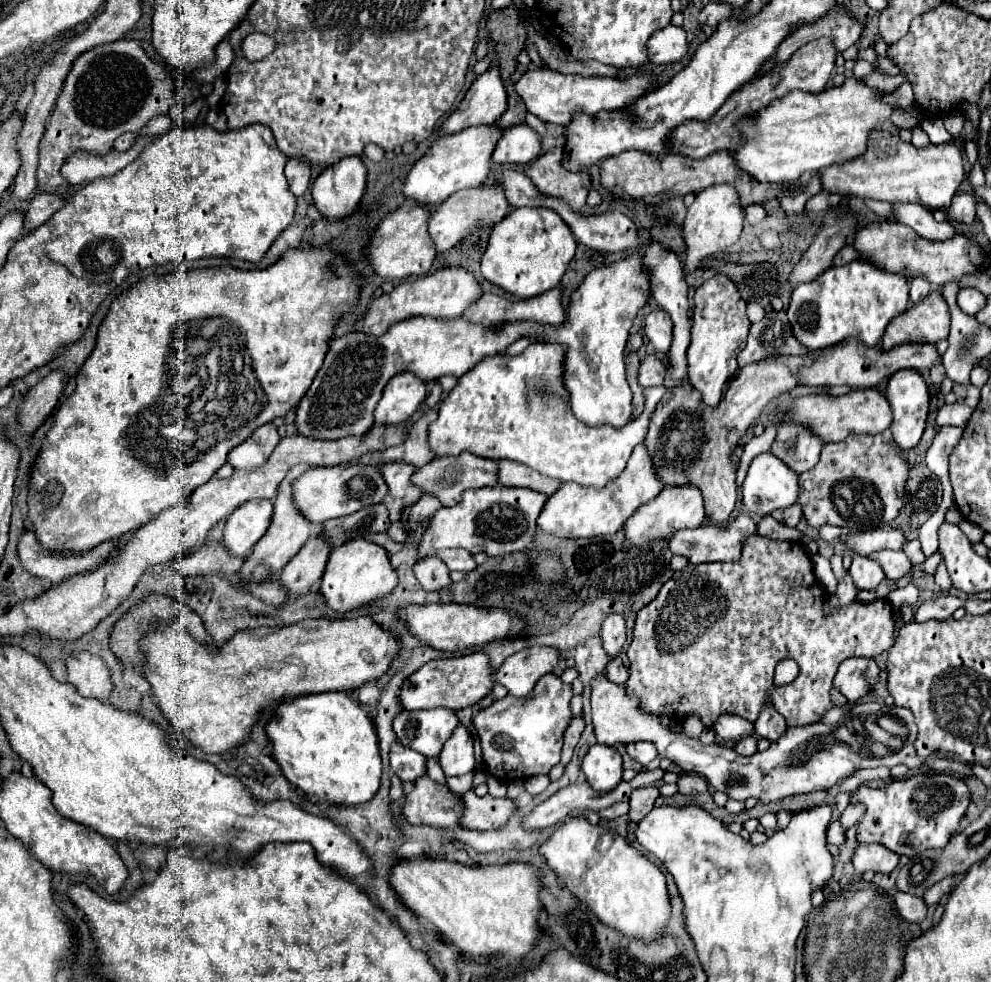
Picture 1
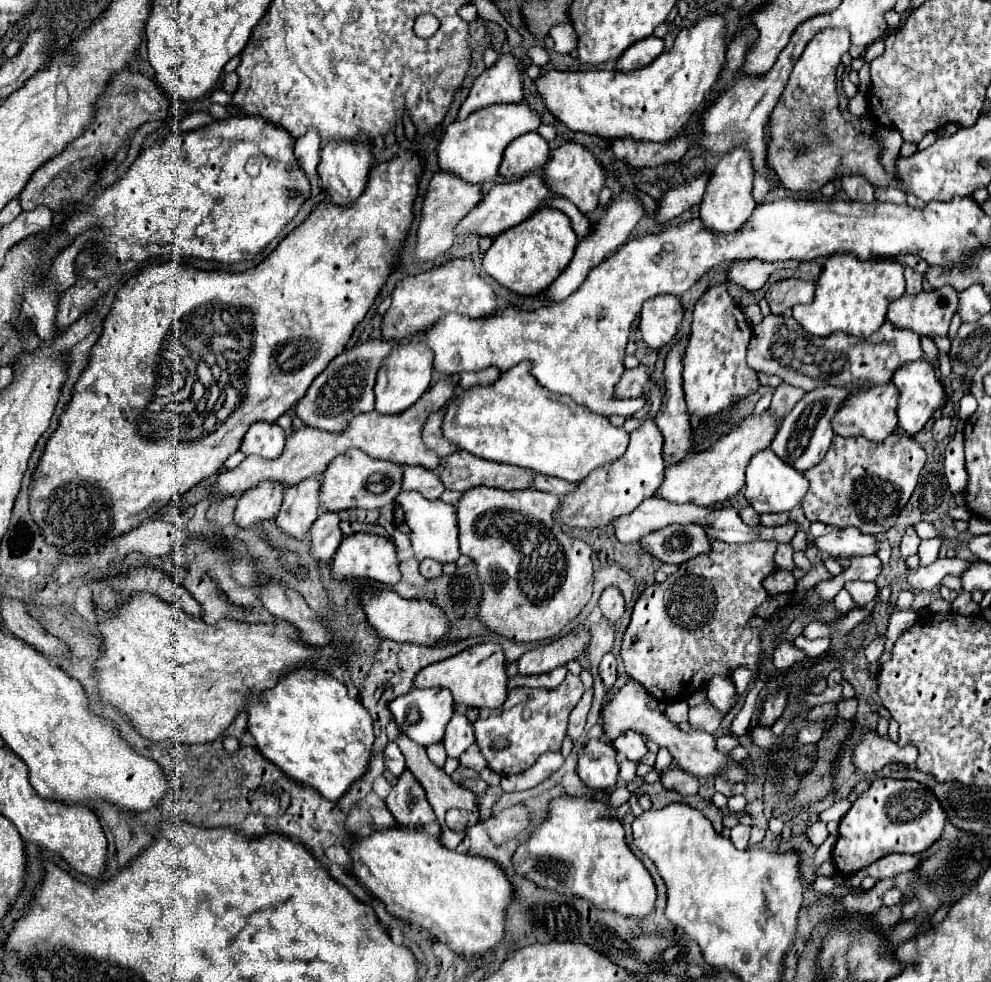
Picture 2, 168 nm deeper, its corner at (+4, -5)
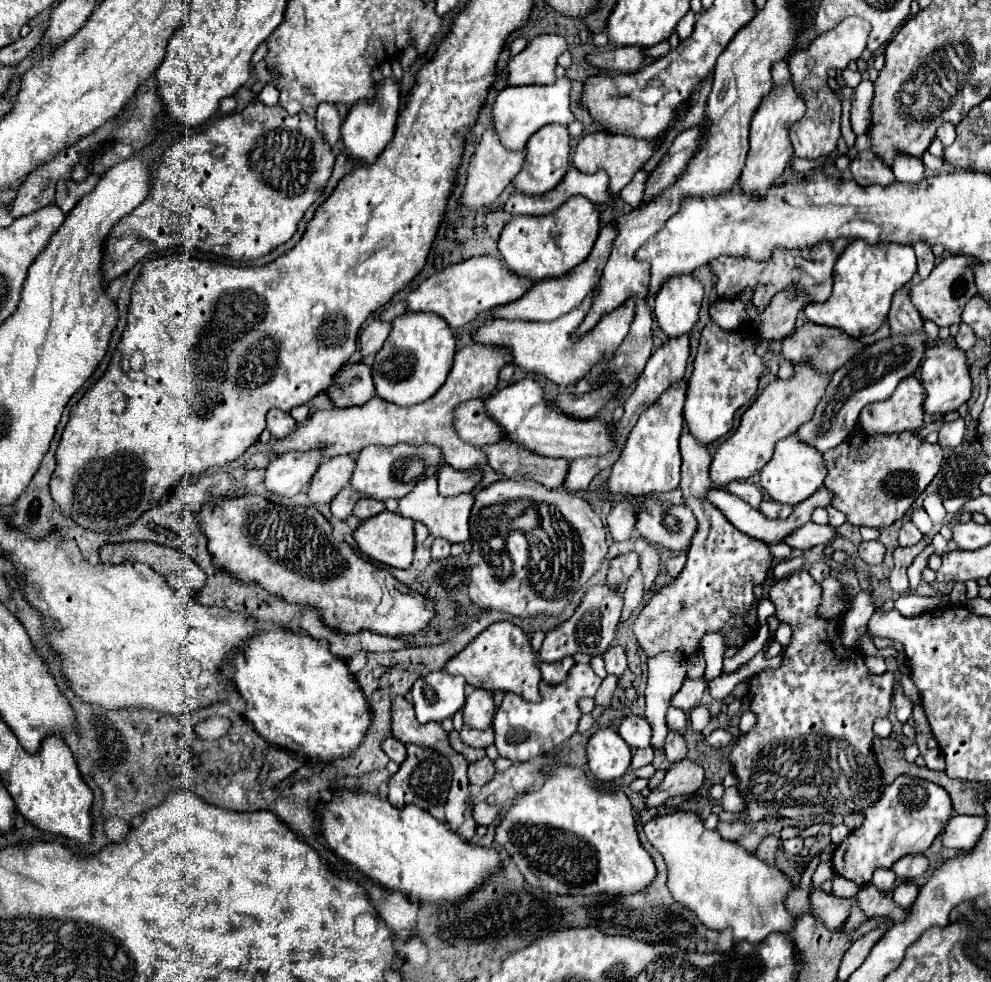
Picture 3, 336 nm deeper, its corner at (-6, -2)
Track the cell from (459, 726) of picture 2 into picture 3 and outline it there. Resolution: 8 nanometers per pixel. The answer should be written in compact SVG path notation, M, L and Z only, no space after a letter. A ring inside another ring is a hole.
M475 688L465 702L465 722L477 730L485 730L491 726L495 712L493 692L485 688Z

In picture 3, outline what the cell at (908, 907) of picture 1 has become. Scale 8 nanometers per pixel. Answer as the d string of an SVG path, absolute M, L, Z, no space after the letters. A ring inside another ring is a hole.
M903 882L903 884L899 884L899 886L893 890L893 900L895 900L901 908L905 908L905 910L909 910L909 908L913 906L913 902L915 902L917 896L919 896L919 888L917 888L915 884L911 884L911 882Z

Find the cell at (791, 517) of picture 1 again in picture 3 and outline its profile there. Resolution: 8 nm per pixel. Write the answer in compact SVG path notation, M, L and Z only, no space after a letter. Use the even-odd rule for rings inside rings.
M765 500L761 502L759 510L767 516L767 518L787 518L793 510L793 506L787 506L787 504L779 504L779 502L773 502L773 500Z

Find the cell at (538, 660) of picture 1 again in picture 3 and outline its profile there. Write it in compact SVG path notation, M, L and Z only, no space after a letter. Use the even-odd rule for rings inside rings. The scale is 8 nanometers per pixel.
M609 584L589 588L585 592L581 604L577 606L575 614L569 620L565 620L563 624L559 624L547 632L543 646L539 650L539 658L543 662L555 662L555 660L561 660L563 656L573 656L575 652L585 652L589 656L603 654L611 646L611 640L615 638L621 610L623 610L621 588L613 588Z

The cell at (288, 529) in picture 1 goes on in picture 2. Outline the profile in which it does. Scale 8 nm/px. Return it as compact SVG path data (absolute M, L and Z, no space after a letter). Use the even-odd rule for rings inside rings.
M309 477L297 483L297 487L285 489L283 505L275 523L287 537L303 539L319 517L321 509L317 507L317 485L319 477Z

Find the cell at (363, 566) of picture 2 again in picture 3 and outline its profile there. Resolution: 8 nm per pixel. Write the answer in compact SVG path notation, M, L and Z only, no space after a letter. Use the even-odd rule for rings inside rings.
M383 510L377 516L371 516L369 520L363 520L359 524L359 528L353 532L353 536L357 540L359 550L365 556L369 556L377 562L383 562L387 566L393 566L393 568L409 568L411 562L413 562L413 548L415 548L413 524L415 522L411 518L405 518L397 512Z

